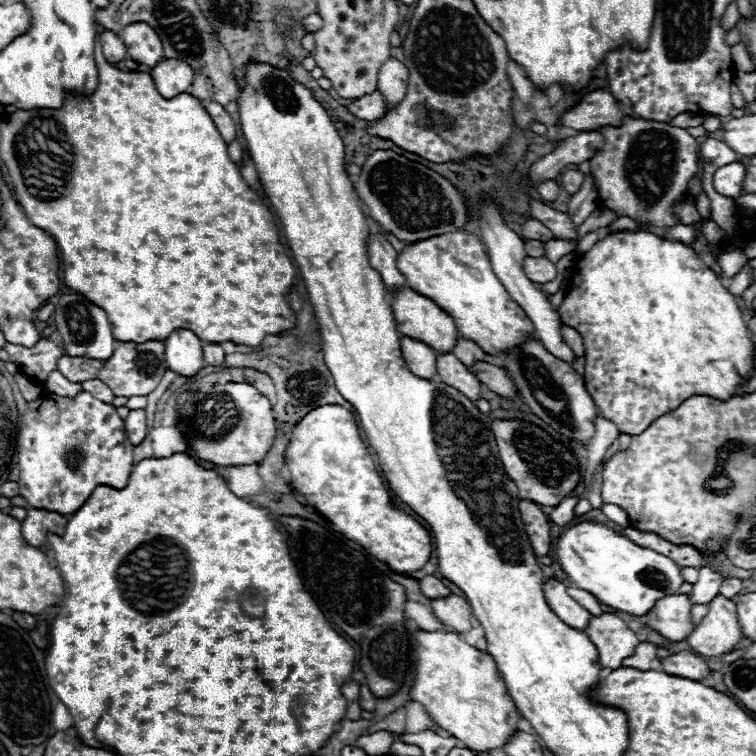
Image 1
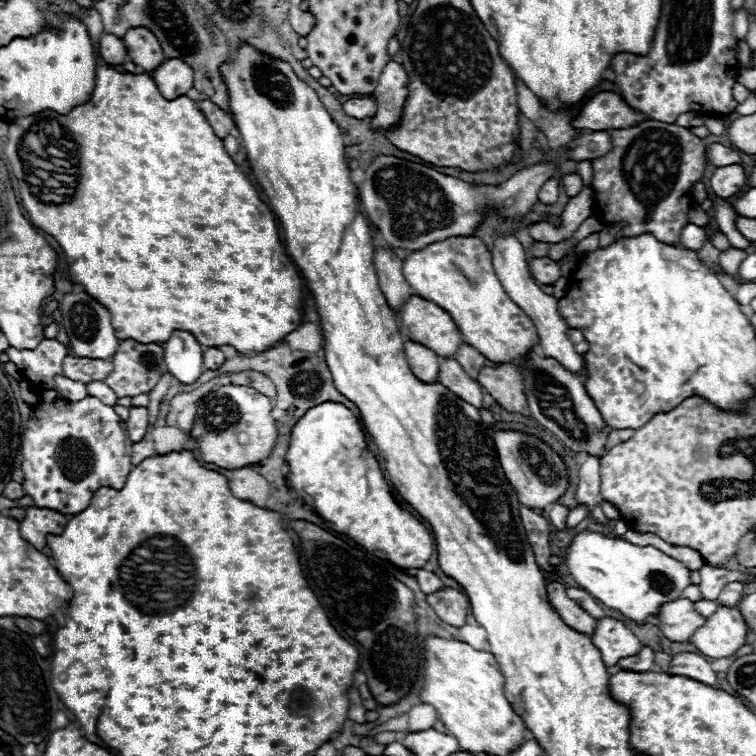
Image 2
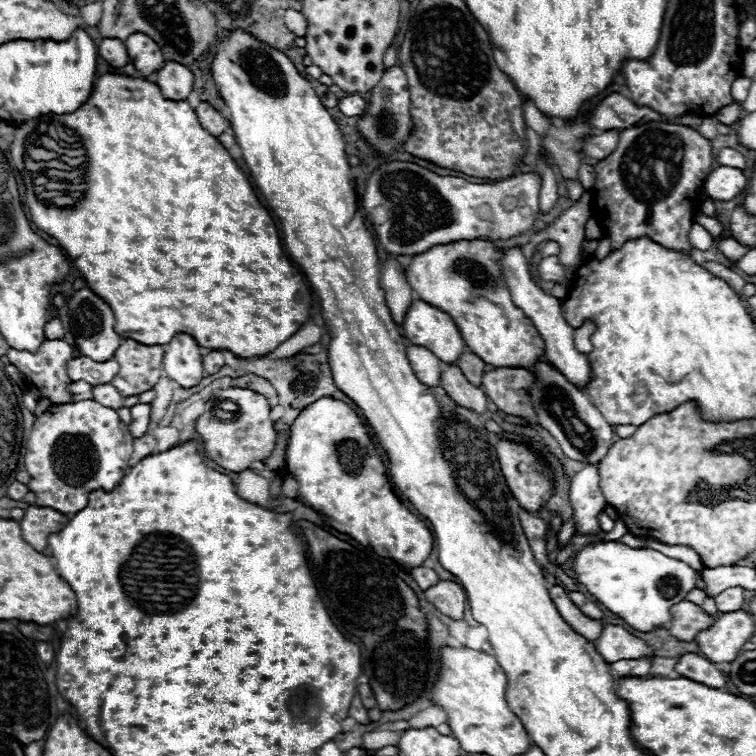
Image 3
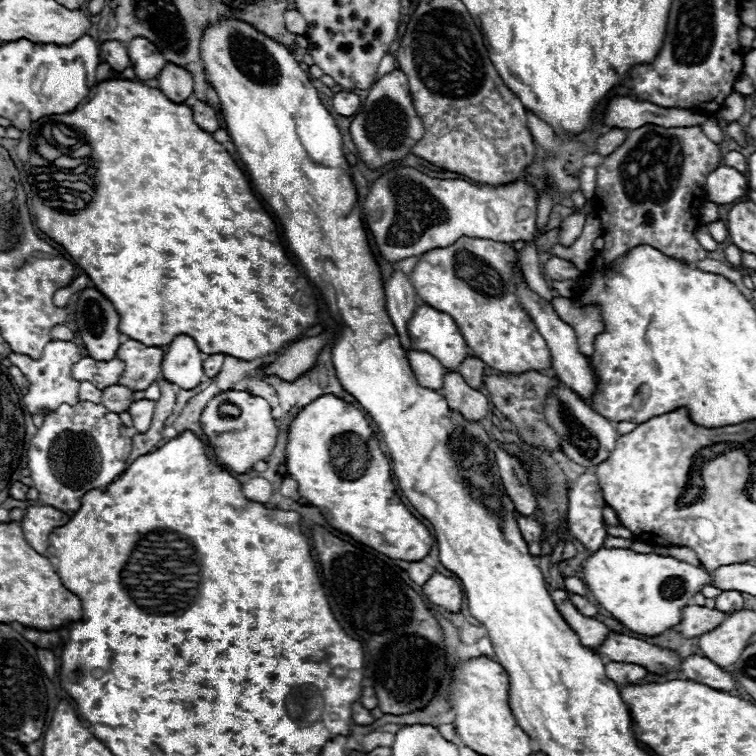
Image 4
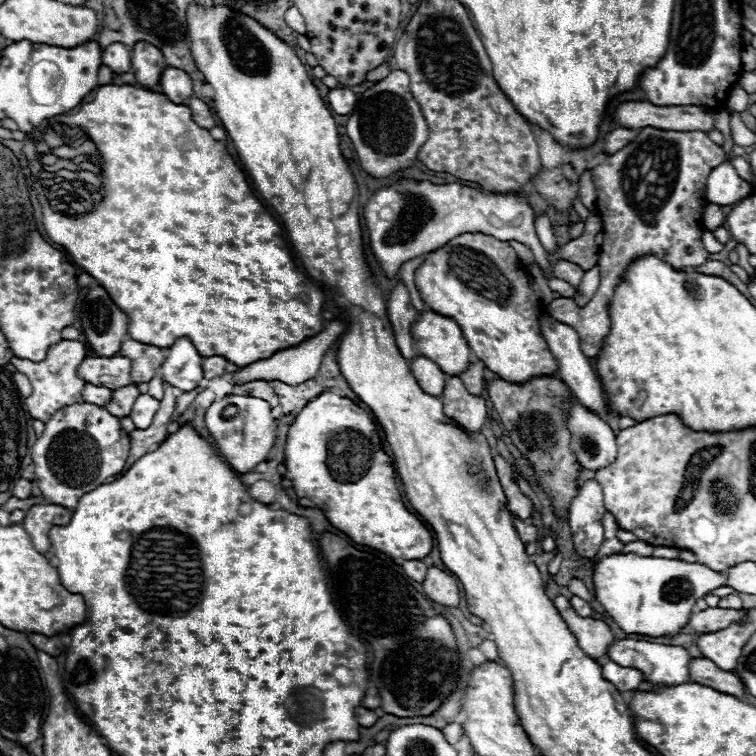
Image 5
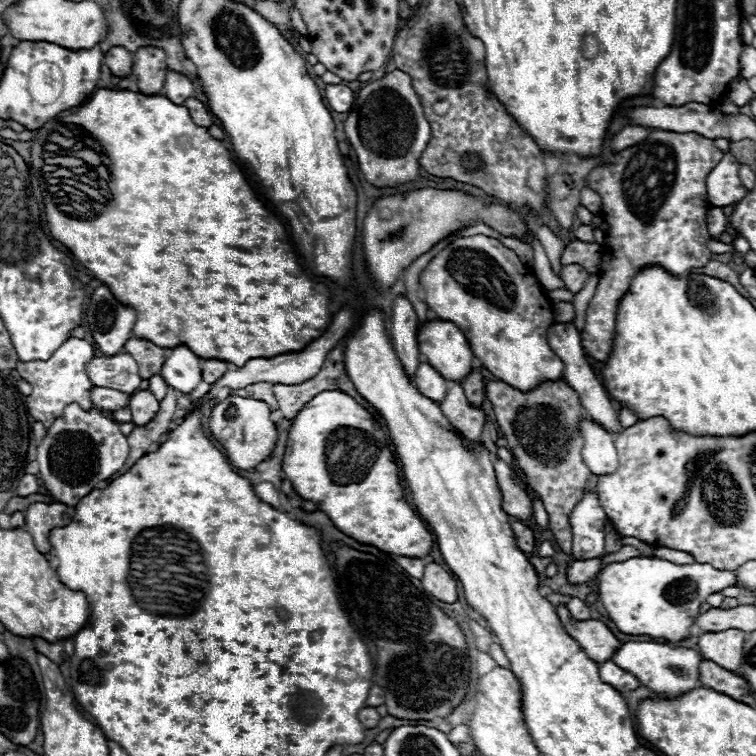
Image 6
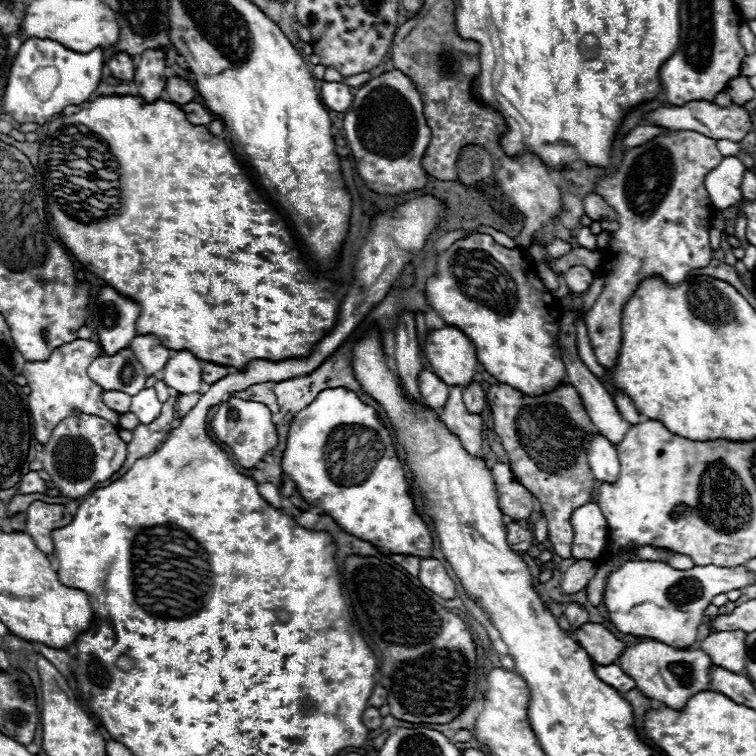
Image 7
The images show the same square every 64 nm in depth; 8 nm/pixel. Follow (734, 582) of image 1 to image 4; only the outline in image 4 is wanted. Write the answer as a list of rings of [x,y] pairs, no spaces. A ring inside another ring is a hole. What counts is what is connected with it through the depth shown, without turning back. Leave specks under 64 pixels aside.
[[[722,592],[716,596],[716,608],[722,612],[738,612],[744,608],[744,598],[740,592]]]

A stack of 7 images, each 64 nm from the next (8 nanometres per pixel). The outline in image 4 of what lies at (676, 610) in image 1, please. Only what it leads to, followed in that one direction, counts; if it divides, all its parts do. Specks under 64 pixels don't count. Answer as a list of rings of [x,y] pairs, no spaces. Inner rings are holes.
[[[688,606],[688,608],[684,608],[684,620],[680,622],[678,630],[686,638],[700,636],[704,632],[718,628],[728,616],[730,616],[728,612],[710,610],[710,608],[704,608],[704,606]]]

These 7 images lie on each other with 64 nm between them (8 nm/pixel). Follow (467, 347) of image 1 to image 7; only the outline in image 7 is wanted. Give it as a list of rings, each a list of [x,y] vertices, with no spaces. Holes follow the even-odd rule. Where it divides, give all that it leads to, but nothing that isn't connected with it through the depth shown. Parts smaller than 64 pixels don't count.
[[[472,382],[470,386],[464,388],[464,406],[472,414],[480,414],[486,406],[486,392],[478,382]]]

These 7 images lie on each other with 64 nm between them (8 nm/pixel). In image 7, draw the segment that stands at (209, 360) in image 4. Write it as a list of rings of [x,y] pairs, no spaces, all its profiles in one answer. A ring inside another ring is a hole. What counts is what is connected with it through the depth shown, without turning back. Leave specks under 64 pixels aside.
[[[204,362],[202,364],[202,380],[206,384],[214,384],[216,380],[222,380],[224,376],[228,376],[232,370],[226,368],[226,366],[218,366],[218,364],[212,364],[212,362]]]

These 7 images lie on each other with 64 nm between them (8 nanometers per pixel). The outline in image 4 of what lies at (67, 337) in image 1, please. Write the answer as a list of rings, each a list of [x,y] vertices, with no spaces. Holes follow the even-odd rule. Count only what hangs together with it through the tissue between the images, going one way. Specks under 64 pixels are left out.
[[[86,288],[80,292],[80,300],[76,306],[74,314],[74,326],[76,326],[76,336],[82,340],[82,346],[88,350],[88,356],[96,360],[112,360],[122,344],[122,332],[118,330],[120,326],[120,316],[112,302],[98,292],[96,288]]]

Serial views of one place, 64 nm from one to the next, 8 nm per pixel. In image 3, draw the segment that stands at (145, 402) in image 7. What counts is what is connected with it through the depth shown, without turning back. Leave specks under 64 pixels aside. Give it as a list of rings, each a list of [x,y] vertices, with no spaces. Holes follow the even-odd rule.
[[[134,404],[134,406],[130,406],[130,412],[132,412],[132,424],[130,424],[132,436],[134,438],[144,436],[144,432],[148,432],[152,406],[150,404]]]

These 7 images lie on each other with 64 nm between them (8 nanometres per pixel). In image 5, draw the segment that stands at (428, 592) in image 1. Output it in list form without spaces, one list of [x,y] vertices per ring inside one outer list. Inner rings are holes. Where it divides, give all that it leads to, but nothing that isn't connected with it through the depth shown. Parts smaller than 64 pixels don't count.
[[[404,560],[402,568],[416,582],[422,582],[424,576],[426,576],[426,572],[428,572],[428,566],[422,560]]]

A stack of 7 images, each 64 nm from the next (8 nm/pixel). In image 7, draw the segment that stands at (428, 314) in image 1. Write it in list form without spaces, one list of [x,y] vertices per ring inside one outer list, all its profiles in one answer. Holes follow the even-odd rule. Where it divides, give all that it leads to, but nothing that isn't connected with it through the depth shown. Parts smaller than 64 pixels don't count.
[[[456,326],[430,330],[424,354],[434,374],[448,386],[468,386],[476,376],[476,348]]]

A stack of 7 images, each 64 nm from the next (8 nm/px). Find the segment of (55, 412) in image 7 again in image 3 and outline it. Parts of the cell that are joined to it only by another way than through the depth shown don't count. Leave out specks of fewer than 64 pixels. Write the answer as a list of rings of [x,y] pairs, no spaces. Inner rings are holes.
[[[46,340],[38,352],[20,352],[20,350],[14,350],[10,348],[8,350],[8,358],[10,358],[10,364],[14,364],[28,380],[28,392],[24,394],[22,402],[24,406],[34,412],[36,404],[44,398],[48,398],[52,404],[66,404],[66,402],[72,402],[72,394],[68,392],[68,384],[72,384],[72,380],[68,378],[68,370],[66,370],[66,362],[76,358],[76,348],[70,346],[68,342],[64,340]]]

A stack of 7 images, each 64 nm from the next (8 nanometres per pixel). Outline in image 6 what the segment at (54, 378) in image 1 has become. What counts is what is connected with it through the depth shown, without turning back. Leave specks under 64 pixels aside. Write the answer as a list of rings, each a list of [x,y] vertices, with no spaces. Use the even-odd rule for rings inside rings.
[[[98,386],[92,390],[92,400],[94,400],[98,406],[106,408],[106,410],[118,410],[118,408],[124,408],[124,406],[130,402],[128,396],[126,396],[124,392],[120,392],[120,390],[98,388]]]

